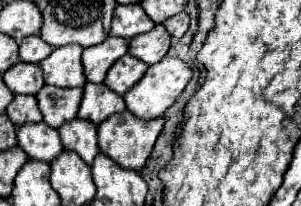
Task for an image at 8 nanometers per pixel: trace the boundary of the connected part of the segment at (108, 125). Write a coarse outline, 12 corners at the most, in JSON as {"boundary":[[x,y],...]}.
{"boundary":[[131,111],[99,125],[99,145],[119,167],[139,171],[163,129],[163,117]]}

